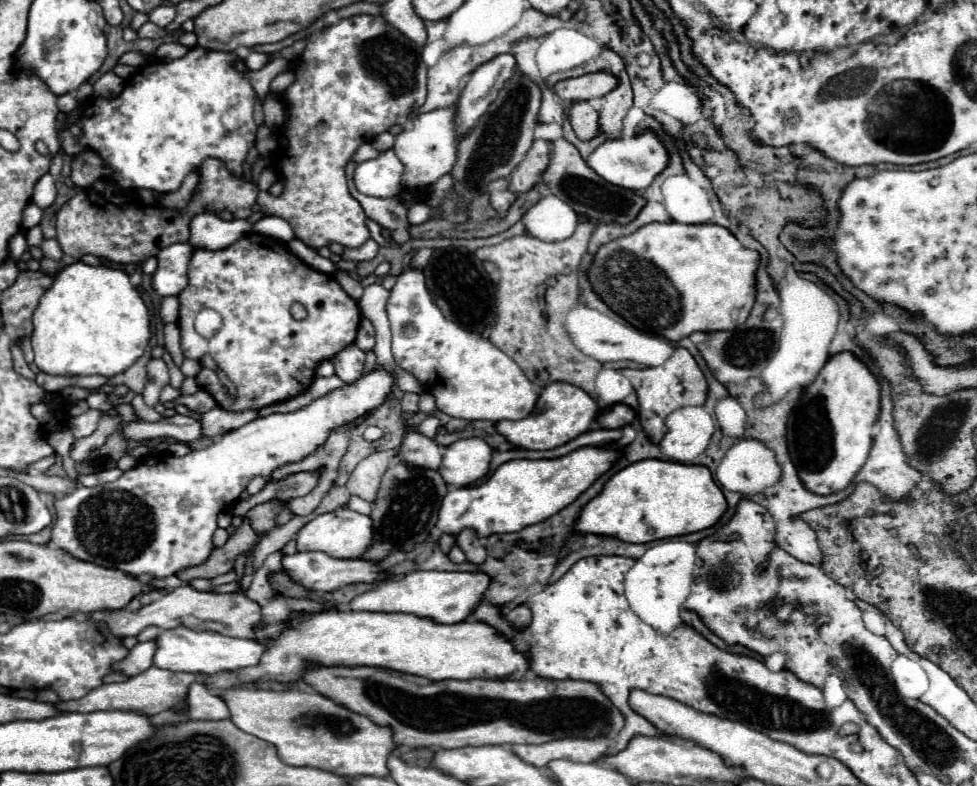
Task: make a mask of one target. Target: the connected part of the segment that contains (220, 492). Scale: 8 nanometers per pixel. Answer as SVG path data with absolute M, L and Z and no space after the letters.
M376 366L372 372L364 374L356 382L346 384L344 388L314 400L310 406L298 412L270 414L266 418L256 418L238 430L232 430L216 438L214 444L204 450L190 450L182 458L170 456L166 452L148 456L136 468L124 472L116 482L94 488L76 486L72 494L54 500L56 518L50 532L50 544L62 548L64 552L72 554L78 560L92 562L104 568L118 568L128 576L138 578L172 576L182 568L202 564L214 548L212 534L218 528L216 524L218 514L230 508L230 504L234 504L234 500L240 498L240 492L246 490L246 484L254 476L270 478L274 468L284 466L288 462L300 462L302 458L312 454L318 446L322 446L334 428L364 416L368 410L376 410L386 400L392 386L394 378L386 370Z

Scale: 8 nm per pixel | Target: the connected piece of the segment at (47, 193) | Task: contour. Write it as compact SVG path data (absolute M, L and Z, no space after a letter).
M44 174L36 186L34 186L34 194L32 200L40 206L40 208L48 208L56 198L56 186L54 186L54 176L52 174Z

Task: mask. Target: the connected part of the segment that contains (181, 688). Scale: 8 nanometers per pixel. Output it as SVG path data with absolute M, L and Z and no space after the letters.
M148 668L146 672L128 678L126 682L112 682L102 684L94 690L90 690L84 698L78 700L60 700L56 702L56 708L60 712L96 712L96 710L130 710L140 714L158 714L168 708L184 708L184 698L188 692L188 686L194 682L194 674L186 672L170 672L162 668Z

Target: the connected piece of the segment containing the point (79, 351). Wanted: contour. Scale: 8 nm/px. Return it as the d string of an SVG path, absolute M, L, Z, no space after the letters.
M84 262L62 268L54 284L40 298L32 316L34 364L52 376L114 376L134 364L148 346L148 308L122 270L88 266Z

